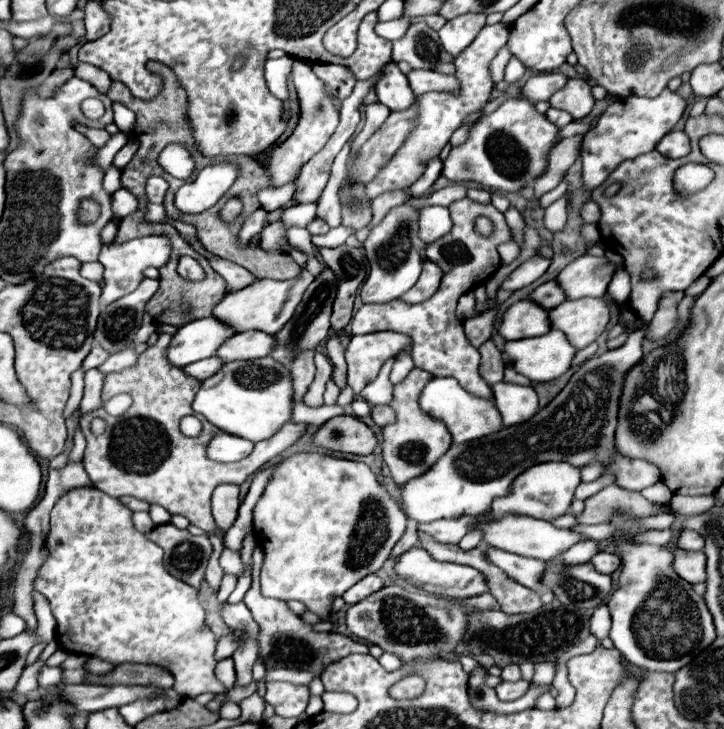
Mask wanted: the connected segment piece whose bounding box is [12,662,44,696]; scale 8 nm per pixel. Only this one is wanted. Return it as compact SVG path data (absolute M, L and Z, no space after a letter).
M34 662L34 664L26 666L24 672L22 672L22 676L20 676L20 680L18 680L18 684L16 684L16 688L14 688L12 692L20 694L20 696L32 694L32 692L38 688L38 684L36 684L36 674L38 674L38 670L40 670L42 666L44 666L44 662Z

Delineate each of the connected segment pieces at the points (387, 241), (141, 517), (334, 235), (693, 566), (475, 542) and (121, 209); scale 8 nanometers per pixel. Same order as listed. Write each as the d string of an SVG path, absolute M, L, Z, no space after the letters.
M400 204L392 208L384 216L384 220L370 230L364 242L364 252L370 262L370 274L360 290L362 302L390 302L414 286L426 258L426 244L418 236L418 218L420 210L412 208L410 204Z
M134 512L134 526L136 526L142 534L146 534L146 532L152 530L156 524L152 522L152 518L150 518L148 512Z
M336 226L332 228L328 234L324 236L312 236L312 244L318 246L318 248L336 248L340 244L346 242L348 236L352 236L356 230L352 228L344 228L344 226Z
M682 548L674 550L674 570L680 578L690 584L706 580L706 556L704 552L684 552Z
M476 530L468 532L458 543L463 550L476 548L482 542L483 534Z
M118 190L112 194L112 216L114 218L124 218L130 212L134 212L136 208L138 208L138 202L130 192Z

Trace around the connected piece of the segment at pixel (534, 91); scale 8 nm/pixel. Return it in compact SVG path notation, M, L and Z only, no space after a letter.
M542 72L542 74L528 78L528 82L522 86L522 94L532 104L538 100L548 100L556 90L564 88L564 84L568 80L570 78L566 74L560 74L560 72Z

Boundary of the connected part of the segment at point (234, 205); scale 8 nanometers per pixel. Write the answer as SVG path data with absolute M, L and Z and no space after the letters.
M232 196L230 202L226 202L222 208L222 218L226 222L234 222L240 216L240 212L242 212L242 200L238 196Z

